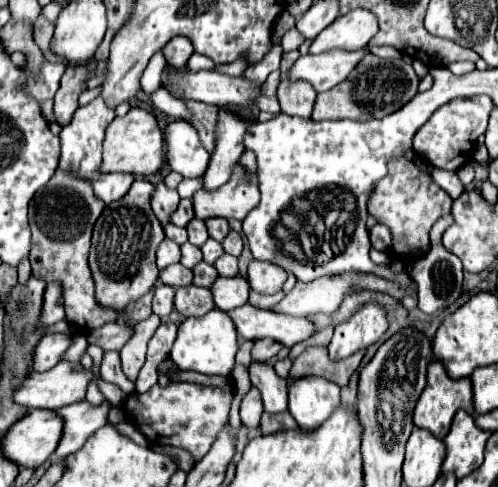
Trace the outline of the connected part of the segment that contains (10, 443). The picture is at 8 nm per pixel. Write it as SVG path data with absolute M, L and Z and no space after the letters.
M29 411L1 437L1 453L19 467L37 469L61 439L63 423L53 411Z

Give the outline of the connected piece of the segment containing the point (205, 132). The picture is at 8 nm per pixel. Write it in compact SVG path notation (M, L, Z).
M185 101L187 105L191 105L193 115L195 115L195 129L199 131L203 145L207 147L207 151L215 149L217 143L217 115L219 115L219 107L217 105L205 105L200 101Z

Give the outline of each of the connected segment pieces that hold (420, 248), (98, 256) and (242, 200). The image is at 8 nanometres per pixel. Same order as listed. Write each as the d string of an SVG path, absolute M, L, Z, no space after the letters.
M397 159L391 163L389 173L375 185L375 195L367 205L369 213L393 233L393 253L405 259L419 257L429 251L429 231L433 223L451 211L451 197L435 187L429 173L421 173L409 159Z
M137 177L131 189L121 197L119 203L105 207L93 227L89 267L95 279L95 291L103 307L121 311L131 301L149 293L159 279L155 265L155 251L165 239L163 227L151 209L151 195L155 187L145 177Z
M237 165L231 175L231 181L219 187L219 191L211 191L211 195L207 195L207 191L199 189L193 195L193 209L197 213L197 219L203 221L211 217L243 221L245 215L257 205L257 201L257 177L247 177Z

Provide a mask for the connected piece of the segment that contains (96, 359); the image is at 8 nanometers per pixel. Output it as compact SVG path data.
M89 344L87 348L87 353L93 359L92 372L99 377L99 367L104 355L104 351L97 345Z

